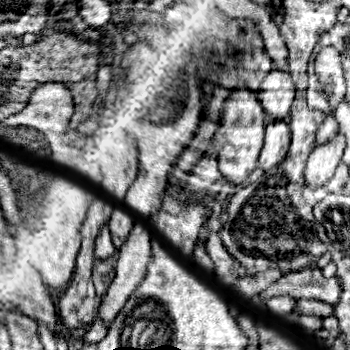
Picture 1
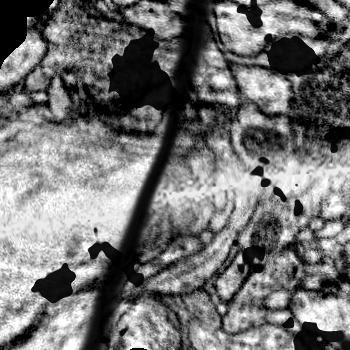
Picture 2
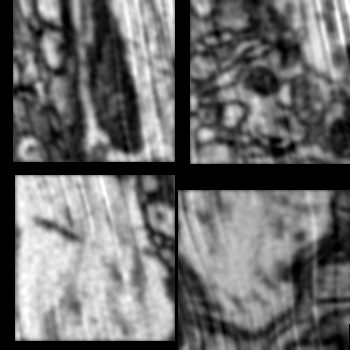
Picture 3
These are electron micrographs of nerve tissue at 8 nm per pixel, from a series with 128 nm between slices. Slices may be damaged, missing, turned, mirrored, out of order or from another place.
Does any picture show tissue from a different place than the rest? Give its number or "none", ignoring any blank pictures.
none

